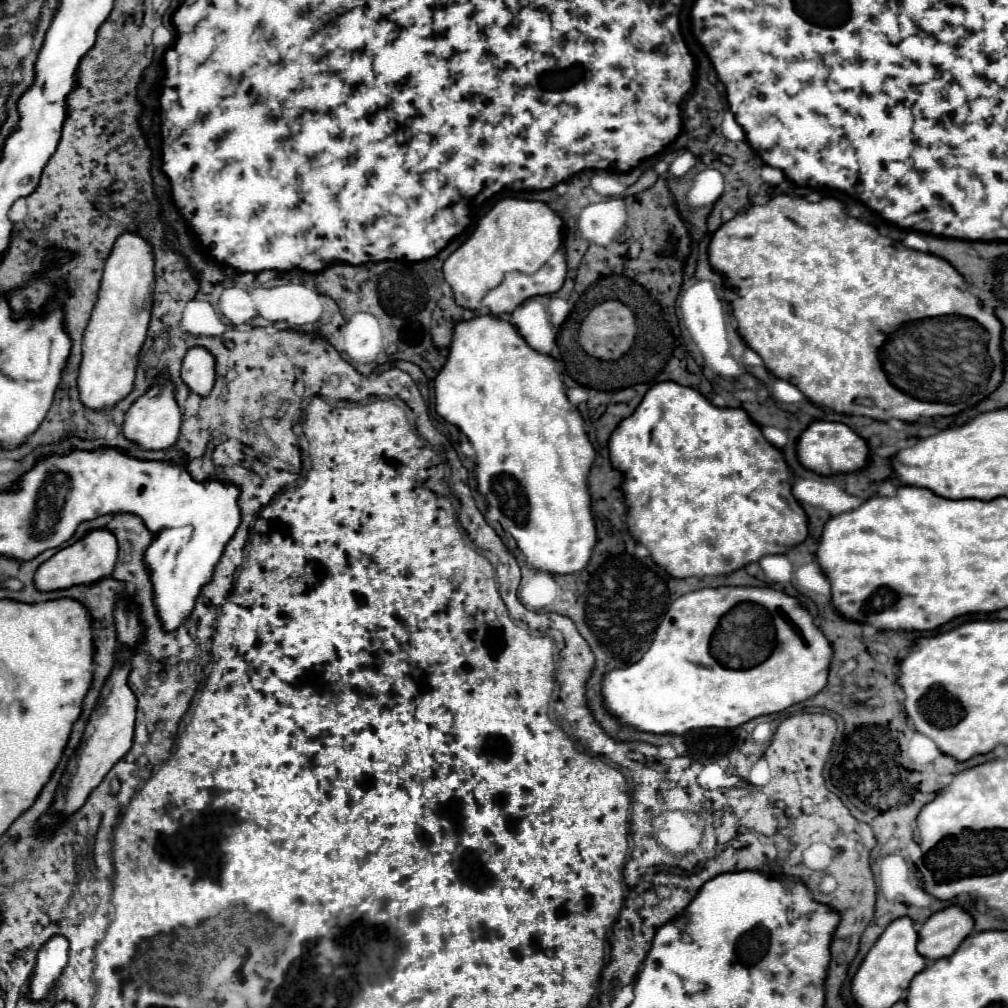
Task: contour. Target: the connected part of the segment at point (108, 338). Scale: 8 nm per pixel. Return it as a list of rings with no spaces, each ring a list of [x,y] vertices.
[[[122,232],[106,260],[98,302],[84,332],[84,354],[78,374],[80,400],[92,410],[108,410],[122,400],[134,384],[140,350],[146,340],[154,294],[152,244],[138,232]]]

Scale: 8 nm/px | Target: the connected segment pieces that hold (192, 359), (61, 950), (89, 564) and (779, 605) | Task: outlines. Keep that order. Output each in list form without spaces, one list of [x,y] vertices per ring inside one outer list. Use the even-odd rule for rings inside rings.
[[[202,346],[190,348],[182,364],[182,378],[194,394],[206,396],[216,380],[216,358]]]
[[[56,934],[38,950],[36,968],[30,982],[30,1000],[42,1000],[50,992],[66,962],[68,962],[68,940]]]
[[[106,528],[90,530],[82,540],[70,544],[68,548],[60,548],[54,556],[42,562],[36,570],[34,584],[38,590],[58,590],[58,588],[68,588],[74,584],[96,582],[112,574],[112,568],[116,564],[116,554],[118,554],[118,542],[110,530]]]
[[[770,586],[702,588],[672,602],[648,654],[632,666],[608,672],[602,696],[622,724],[638,730],[654,734],[684,734],[694,728],[730,730],[818,694],[828,682],[832,656],[830,642],[798,598]],[[740,602],[754,604],[754,642],[748,670],[720,664],[710,644],[720,618]]]

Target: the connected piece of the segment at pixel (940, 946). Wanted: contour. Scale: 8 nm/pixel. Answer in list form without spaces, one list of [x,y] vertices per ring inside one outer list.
[[[948,906],[932,914],[918,940],[918,952],[928,960],[938,960],[952,954],[960,942],[974,932],[974,918],[962,906]]]

